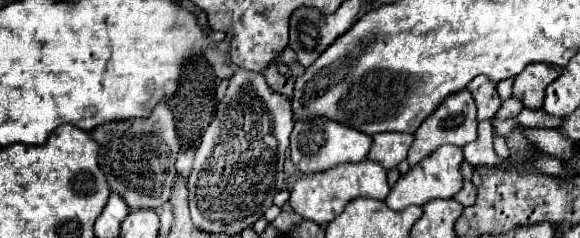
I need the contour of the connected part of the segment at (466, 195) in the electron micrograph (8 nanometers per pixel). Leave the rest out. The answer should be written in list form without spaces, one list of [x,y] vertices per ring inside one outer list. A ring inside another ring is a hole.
[[[464,182],[462,190],[454,196],[454,200],[456,200],[456,202],[460,202],[462,206],[472,206],[474,198],[476,198],[476,188],[474,188],[474,184],[472,184],[472,182]]]

